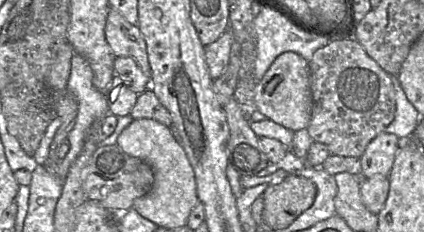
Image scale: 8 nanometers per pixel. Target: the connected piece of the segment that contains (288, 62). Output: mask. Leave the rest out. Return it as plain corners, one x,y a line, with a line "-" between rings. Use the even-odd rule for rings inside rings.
295,52
279,55
255,86
254,106
243,108
246,113
258,110
268,119
292,132
307,129
312,115
309,61

